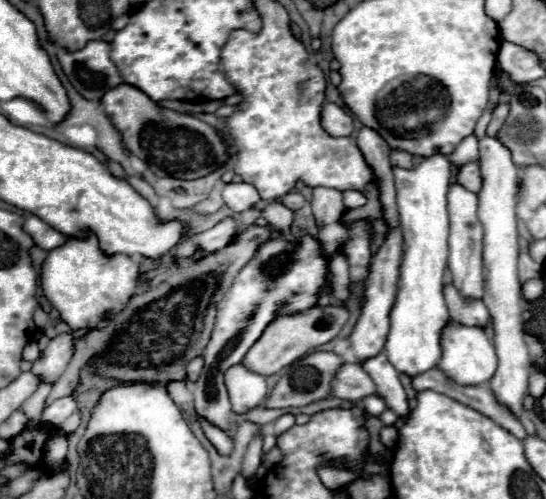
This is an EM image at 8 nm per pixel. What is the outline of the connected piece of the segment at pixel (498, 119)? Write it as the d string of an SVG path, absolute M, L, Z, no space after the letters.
M499 104L495 108L495 112L493 112L493 120L491 120L489 128L487 128L487 134L497 134L497 130L503 126L507 114L509 114L509 104Z

